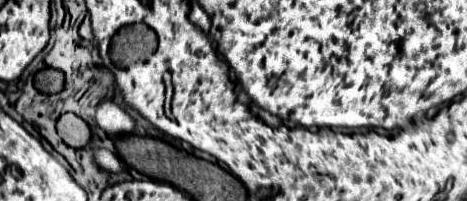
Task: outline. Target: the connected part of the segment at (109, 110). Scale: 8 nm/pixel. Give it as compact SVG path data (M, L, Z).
M103 100L95 112L95 124L109 136L133 134L137 130L137 122L113 100Z

